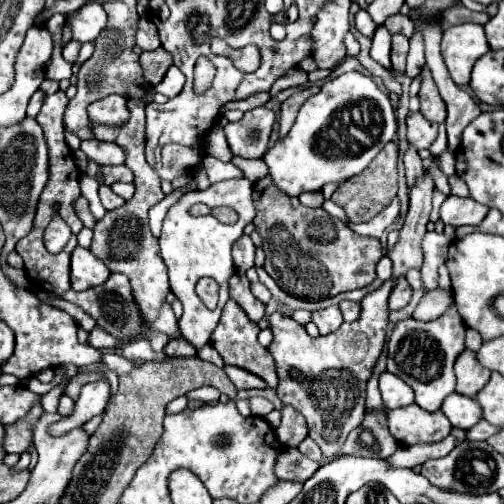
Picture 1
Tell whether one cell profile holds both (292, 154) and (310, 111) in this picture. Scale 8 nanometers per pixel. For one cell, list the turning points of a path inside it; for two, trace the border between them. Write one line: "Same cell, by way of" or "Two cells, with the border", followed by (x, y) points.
Same cell, by way of (302, 133)

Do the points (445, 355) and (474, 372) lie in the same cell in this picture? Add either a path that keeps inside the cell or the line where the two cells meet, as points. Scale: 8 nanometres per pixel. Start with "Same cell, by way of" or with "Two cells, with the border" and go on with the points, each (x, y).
Two cells, with the border (455, 392), (457, 379), (454, 373), (454, 363), (458, 355), (467, 348)

